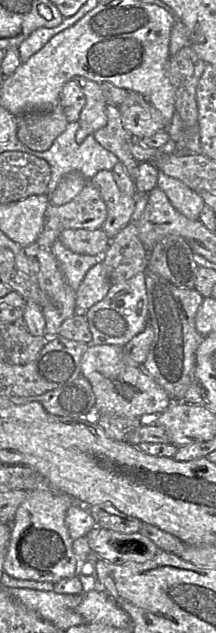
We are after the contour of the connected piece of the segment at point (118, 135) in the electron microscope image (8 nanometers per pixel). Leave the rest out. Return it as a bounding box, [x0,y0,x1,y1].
[93,105,138,180]

